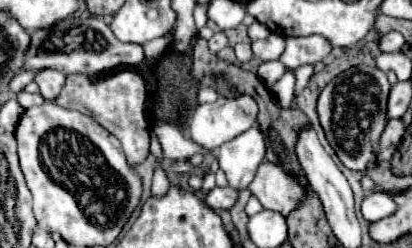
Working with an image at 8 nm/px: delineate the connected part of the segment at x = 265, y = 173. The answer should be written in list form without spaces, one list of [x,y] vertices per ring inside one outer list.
[[[267,159],[257,167],[249,191],[265,209],[277,211],[285,217],[303,203],[303,183],[295,183],[295,175],[287,175],[283,167],[267,163]]]

